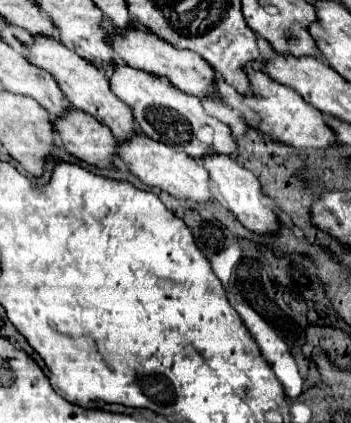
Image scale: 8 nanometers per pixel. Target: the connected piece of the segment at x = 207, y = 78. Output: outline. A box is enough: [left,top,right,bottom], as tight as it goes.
[111,28,219,100]

